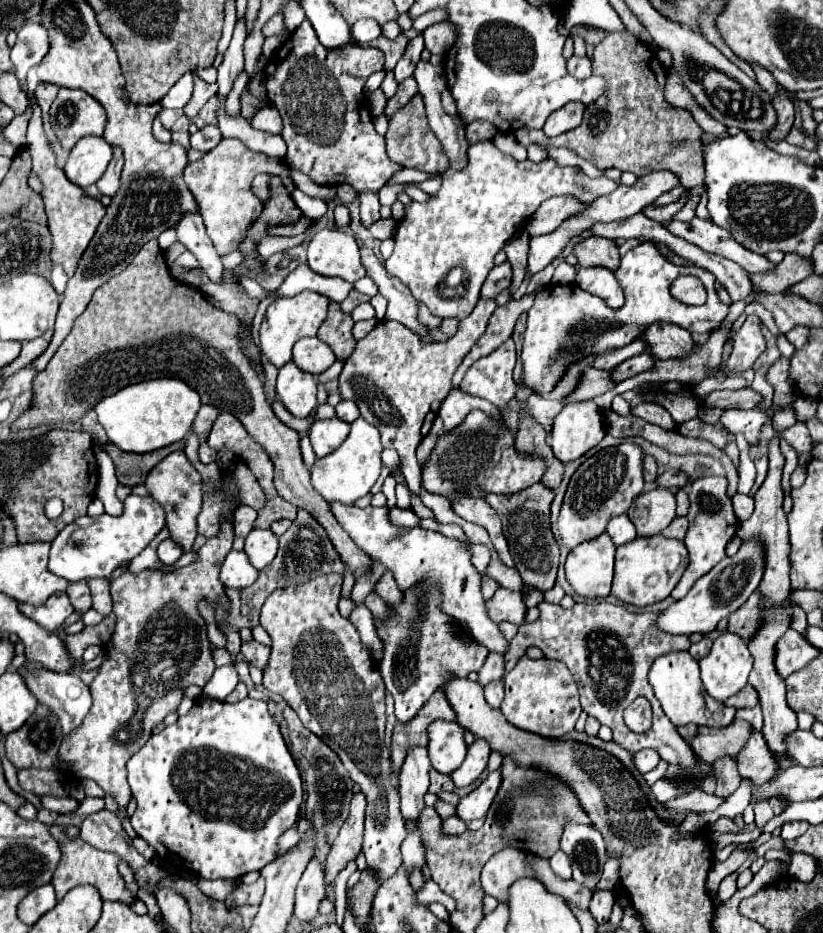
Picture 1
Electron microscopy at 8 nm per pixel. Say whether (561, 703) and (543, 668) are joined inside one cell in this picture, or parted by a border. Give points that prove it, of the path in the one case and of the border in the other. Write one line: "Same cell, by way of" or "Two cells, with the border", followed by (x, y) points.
Same cell, by way of (543, 690)

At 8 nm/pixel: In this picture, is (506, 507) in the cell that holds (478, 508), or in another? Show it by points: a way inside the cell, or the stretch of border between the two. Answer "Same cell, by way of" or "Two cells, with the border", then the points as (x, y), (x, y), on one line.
Two cells, with the border (483, 497), (497, 511), (497, 514), (501, 519), (502, 531), (505, 535), (505, 538), (507, 539), (508, 547), (514, 562), (514, 567)

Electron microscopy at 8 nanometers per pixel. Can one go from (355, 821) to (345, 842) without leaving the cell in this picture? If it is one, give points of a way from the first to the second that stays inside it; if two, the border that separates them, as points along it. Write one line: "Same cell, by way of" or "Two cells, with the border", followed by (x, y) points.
Same cell, by way of (355, 833)

